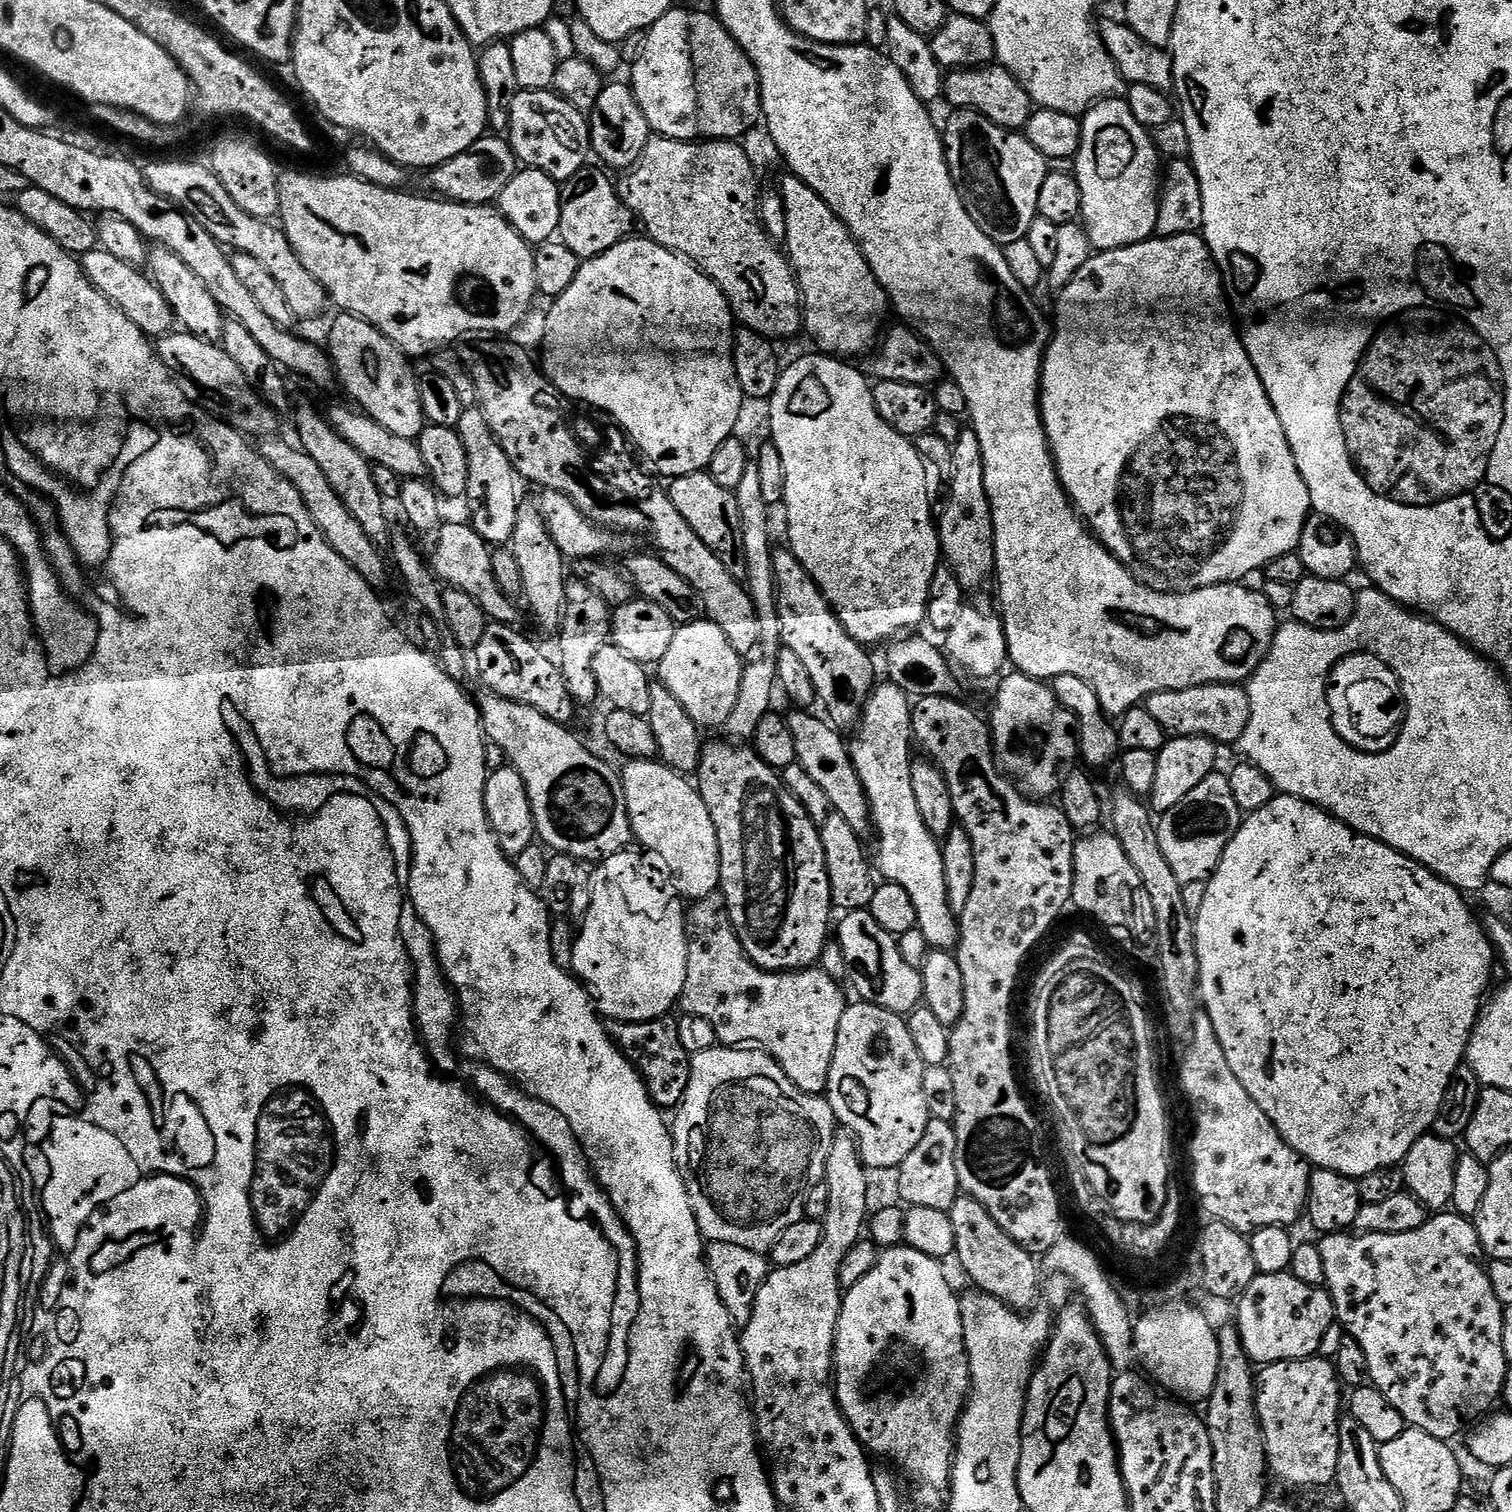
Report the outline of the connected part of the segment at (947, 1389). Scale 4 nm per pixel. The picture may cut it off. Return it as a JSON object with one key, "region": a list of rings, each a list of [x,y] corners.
{"region":[[[897,1246],[891,1250],[881,1251],[878,1262],[862,1282],[857,1282],[853,1288],[843,1293],[840,1302],[840,1317],[836,1327],[836,1344],[832,1348],[832,1370],[836,1401],[840,1413],[852,1428],[852,1433],[859,1438],[860,1443],[873,1457],[885,1456],[896,1468],[904,1471],[906,1479],[912,1483],[912,1500],[920,1508],[936,1508],[943,1505],[946,1493],[954,1479],[954,1457],[956,1454],[956,1425],[960,1423],[960,1413],[968,1403],[970,1377],[968,1375],[968,1355],[964,1349],[964,1319],[960,1313],[961,1297],[956,1296],[948,1276],[944,1273],[945,1265],[939,1260],[930,1258],[921,1252],[915,1252],[907,1246]]]}

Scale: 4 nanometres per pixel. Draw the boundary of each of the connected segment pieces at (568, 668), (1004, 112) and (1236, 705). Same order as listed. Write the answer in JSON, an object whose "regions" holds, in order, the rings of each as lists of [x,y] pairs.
{"regions":[[[[569,579],[564,585],[564,590],[564,613],[558,633],[558,663],[560,673],[564,675],[566,690],[572,695],[573,704],[583,706],[594,703],[600,696],[598,678],[594,678],[594,657],[598,655],[598,650],[602,650],[604,644],[609,643],[612,635],[613,609],[581,580]]],[[[993,62],[983,68],[957,68],[949,71],[944,76],[944,94],[943,99],[949,100],[956,110],[967,110],[970,112],[981,112],[983,116],[990,122],[994,122],[1003,128],[1011,128],[1013,130],[1022,130],[1026,126],[1026,122],[1032,117],[1034,105],[1030,94],[1026,94],[1026,90],[1020,85],[1014,77],[1005,68],[1000,67],[999,63]]],[[[1203,684],[1186,690],[1166,690],[1150,694],[1146,707],[1169,737],[1205,736],[1220,746],[1239,745],[1246,734],[1246,722],[1252,720],[1249,689],[1238,684]]]]}

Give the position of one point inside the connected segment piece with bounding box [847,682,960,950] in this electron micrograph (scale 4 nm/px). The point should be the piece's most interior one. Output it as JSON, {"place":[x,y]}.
{"place":[908,855]}

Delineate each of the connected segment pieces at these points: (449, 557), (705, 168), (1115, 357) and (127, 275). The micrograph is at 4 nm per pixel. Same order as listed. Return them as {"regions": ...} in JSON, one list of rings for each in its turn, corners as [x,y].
{"regions":[[[[441,523],[434,539],[436,545],[432,548],[430,565],[436,576],[447,587],[462,590],[462,594],[470,594],[470,598],[474,598],[474,602],[482,606],[484,615],[489,621],[497,624],[512,624],[516,616],[515,610],[512,609],[513,597],[502,594],[502,590],[498,590],[498,582],[494,582],[492,569],[493,549],[472,529],[471,523]]],[[[649,135],[646,146],[638,158],[638,162],[633,164],[627,173],[628,181],[619,185],[618,191],[624,203],[627,204],[637,217],[640,223],[644,223],[644,228],[649,237],[661,244],[671,252],[679,252],[681,256],[688,257],[700,271],[705,272],[713,282],[724,292],[724,297],[728,299],[728,305],[732,307],[732,315],[737,321],[742,322],[743,327],[754,330],[759,336],[767,336],[773,341],[779,342],[788,336],[788,331],[801,331],[802,328],[802,301],[800,298],[800,283],[796,280],[796,274],[792,271],[791,263],[783,251],[780,252],[768,241],[768,236],[764,233],[764,228],[760,225],[760,216],[756,213],[756,172],[752,169],[752,160],[740,149],[739,143],[730,140],[705,140],[703,142],[689,142],[686,140],[669,140],[666,136]]],[[[1191,232],[1181,236],[1161,236],[1150,240],[1143,240],[1134,246],[1125,248],[1115,248],[1109,252],[1096,252],[1078,270],[1078,274],[1068,283],[1065,288],[1059,289],[1058,296],[1060,301],[1056,304],[1056,324],[1054,320],[1054,331],[1051,333],[1048,341],[1048,350],[1044,353],[1044,368],[1040,372],[1040,417],[1044,420],[1044,433],[1048,435],[1048,446],[1052,450],[1052,458],[1056,462],[1056,473],[1060,475],[1060,481],[1064,487],[1065,494],[1071,500],[1073,508],[1080,513],[1085,524],[1088,525],[1093,536],[1105,544],[1122,562],[1128,567],[1129,572],[1137,580],[1143,582],[1147,588],[1156,588],[1159,592],[1193,592],[1199,588],[1209,588],[1219,584],[1234,584],[1247,581],[1247,576],[1251,572],[1267,569],[1274,558],[1282,558],[1282,554],[1296,552],[1300,547],[1300,535],[1304,529],[1304,523],[1307,522],[1312,512],[1312,503],[1310,494],[1306,490],[1306,482],[1302,482],[1302,474],[1298,474],[1298,466],[1294,462],[1294,454],[1290,450],[1290,442],[1286,438],[1286,430],[1282,430],[1282,422],[1266,394],[1266,386],[1262,386],[1262,378],[1258,378],[1258,370],[1254,370],[1254,362],[1244,349],[1244,342],[1240,339],[1237,321],[1234,319],[1234,313],[1229,305],[1223,283],[1220,278],[1220,272],[1216,268],[1216,263],[1212,257],[1212,251],[1206,246],[1203,235]]],[[[99,246],[79,257],[79,261],[84,268],[85,278],[114,307],[122,310],[122,314],[126,314],[126,318],[130,318],[130,322],[134,322],[134,326],[138,326],[138,330],[142,330],[145,336],[159,338],[167,336],[169,332],[173,331],[176,315],[172,312],[170,302],[166,302],[166,298],[162,298],[162,290],[158,290],[158,286],[152,281],[152,277],[148,275],[147,271],[141,270],[135,264],[122,262],[122,258],[114,258],[114,254],[110,254]]]]}

